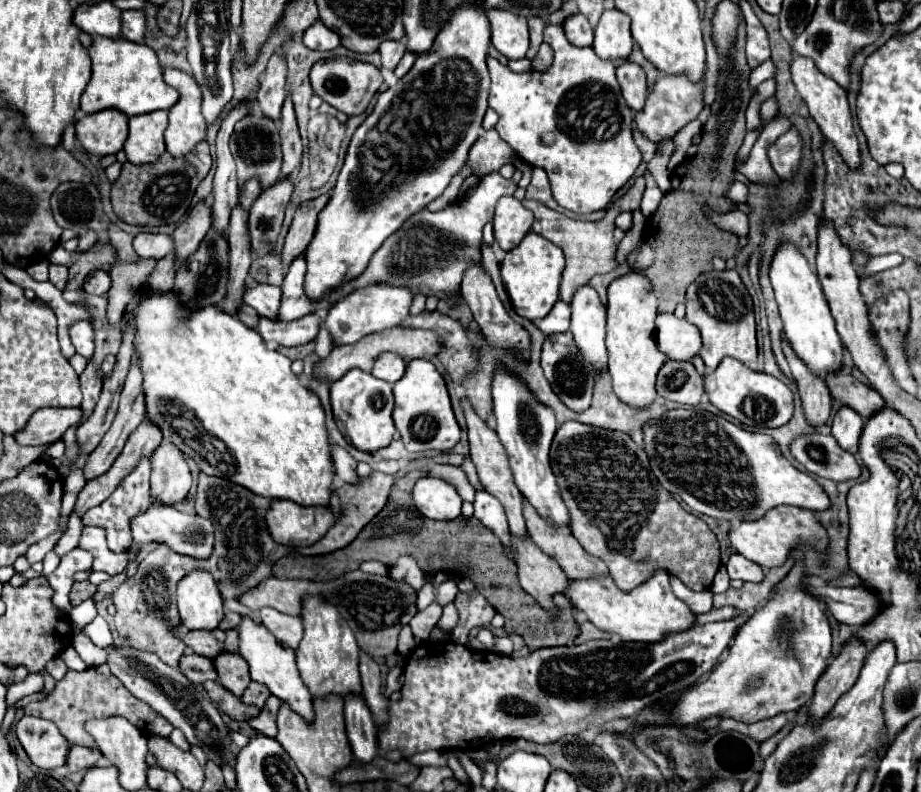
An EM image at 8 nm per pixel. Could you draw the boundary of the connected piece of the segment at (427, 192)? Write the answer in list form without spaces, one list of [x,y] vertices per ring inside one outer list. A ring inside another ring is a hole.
[[[462,5],[444,29],[440,29],[434,47],[416,57],[412,69],[398,81],[398,85],[380,93],[374,111],[356,129],[350,141],[338,183],[328,205],[318,215],[316,233],[304,251],[308,265],[304,291],[312,301],[320,301],[326,293],[354,281],[366,269],[380,245],[396,233],[408,217],[422,211],[432,199],[436,199],[462,165],[466,165],[468,151],[482,133],[482,117],[488,109],[488,45],[490,29],[486,13],[476,5]]]

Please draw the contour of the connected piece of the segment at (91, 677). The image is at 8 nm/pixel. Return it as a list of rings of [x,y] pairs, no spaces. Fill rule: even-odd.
[[[98,665],[98,667],[90,667],[82,673],[78,671],[68,671],[64,675],[64,679],[56,681],[52,693],[38,703],[30,703],[24,707],[26,715],[34,715],[34,717],[42,717],[48,721],[54,721],[60,729],[60,733],[72,743],[72,745],[82,745],[82,747],[94,747],[94,739],[86,733],[84,725],[88,719],[102,719],[102,717],[114,717],[120,715],[124,719],[128,719],[130,723],[134,723],[138,729],[142,729],[144,733],[152,735],[158,733],[162,737],[170,735],[170,723],[160,715],[154,713],[154,709],[150,709],[150,705],[146,705],[144,701],[138,701],[108,669],[108,665]]]

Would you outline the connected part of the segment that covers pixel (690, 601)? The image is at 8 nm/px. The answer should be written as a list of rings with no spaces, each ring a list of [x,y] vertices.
[[[670,575],[670,583],[672,583],[672,591],[678,599],[682,599],[692,613],[706,613],[712,609],[712,591],[692,591],[690,587],[686,587],[676,575]]]

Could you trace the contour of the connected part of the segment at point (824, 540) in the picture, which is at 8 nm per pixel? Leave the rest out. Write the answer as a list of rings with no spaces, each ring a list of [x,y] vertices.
[[[780,505],[778,509],[770,509],[770,513],[766,513],[766,517],[760,517],[758,521],[742,521],[738,527],[730,527],[728,539],[734,551],[742,553],[746,559],[758,563],[764,569],[782,565],[790,549],[798,545],[798,541],[808,541],[818,551],[824,551],[828,545],[828,535],[824,527],[818,523],[816,513],[790,505]]]

